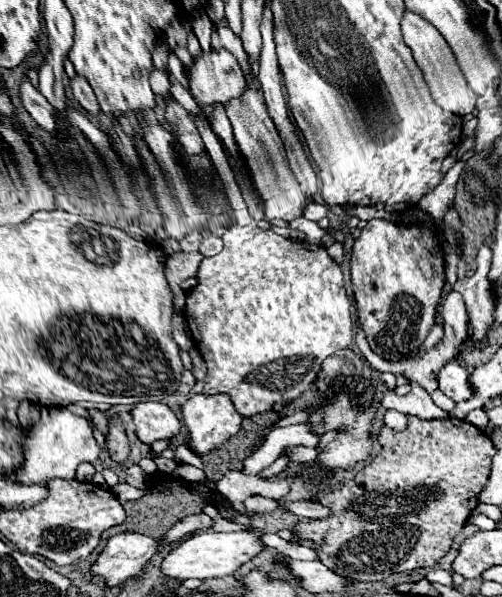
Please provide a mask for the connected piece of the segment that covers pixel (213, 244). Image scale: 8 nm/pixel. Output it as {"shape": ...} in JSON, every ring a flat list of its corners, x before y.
{"shape":[[204,237,202,243,200,243,200,253,204,257,212,257,212,255,218,255,222,251,222,239,220,237]]}

